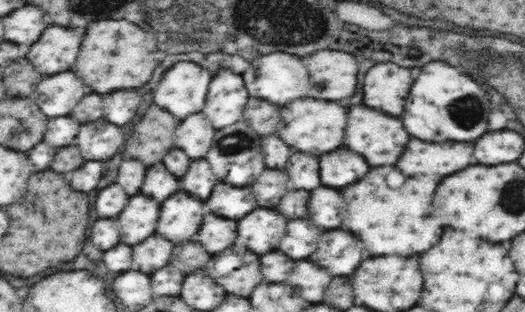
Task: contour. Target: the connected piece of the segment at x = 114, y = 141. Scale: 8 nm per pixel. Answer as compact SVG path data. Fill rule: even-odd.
M97 120L81 126L81 132L75 144L79 146L81 156L85 160L107 160L119 152L119 148L123 146L123 140L125 140L125 134L119 126L107 120Z

